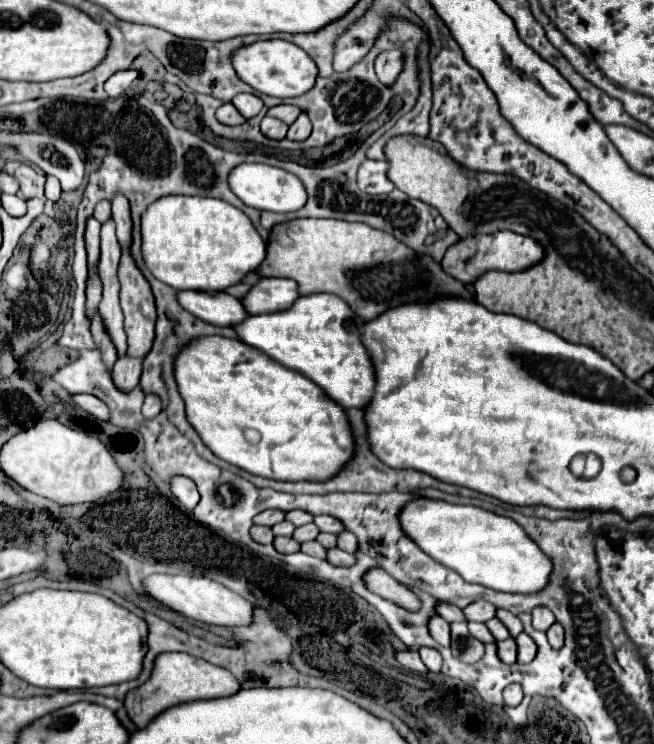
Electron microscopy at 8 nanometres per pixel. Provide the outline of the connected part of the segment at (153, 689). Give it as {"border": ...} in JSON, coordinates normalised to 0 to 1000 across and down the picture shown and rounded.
{"border":[[[251,876],[251,879],[239,882],[229,914],[220,922],[214,922],[211,927],[199,927],[193,933],[190,949],[193,949],[199,968],[211,978],[220,978],[235,962],[242,962],[248,954],[254,954],[266,946],[291,944],[291,941],[321,941],[321,938],[355,935],[364,927],[367,927],[367,922],[364,922],[364,917],[358,917],[358,909],[349,901],[318,892],[318,890],[297,884],[291,879]]]}

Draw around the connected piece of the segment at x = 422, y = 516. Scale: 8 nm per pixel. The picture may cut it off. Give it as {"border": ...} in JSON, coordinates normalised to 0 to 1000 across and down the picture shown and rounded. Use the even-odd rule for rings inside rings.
{"border":[[[633,669],[609,691],[618,718],[639,731],[645,742],[676,761],[700,769],[713,782],[737,785],[752,793],[813,798],[835,788],[841,753],[780,696],[761,694],[731,680],[688,677],[661,669]]]}

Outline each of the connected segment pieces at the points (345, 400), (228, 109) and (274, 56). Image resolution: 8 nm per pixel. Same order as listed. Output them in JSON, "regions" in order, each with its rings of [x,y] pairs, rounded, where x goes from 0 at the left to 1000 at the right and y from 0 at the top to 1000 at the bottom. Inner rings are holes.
{"regions":[[[[511,395],[459,398],[443,414],[379,425],[355,438],[364,457],[401,470],[431,492],[453,497],[486,516],[523,548],[557,548],[572,530],[572,500],[560,468],[550,460],[554,430]]],[[[355,137],[339,140],[339,142],[330,148],[330,159],[333,159],[339,167],[352,167],[352,169],[361,169],[361,167],[373,167],[373,164],[376,164],[376,159],[370,159],[370,153],[358,145]]],[[[428,51],[394,54],[388,59],[367,62],[355,70],[352,83],[370,110],[382,113],[388,121],[401,126],[413,126],[422,132],[446,132],[459,129],[462,124],[471,124],[486,102],[486,91],[477,83],[477,78],[468,70],[462,70],[462,65],[456,65],[453,59]]]]}

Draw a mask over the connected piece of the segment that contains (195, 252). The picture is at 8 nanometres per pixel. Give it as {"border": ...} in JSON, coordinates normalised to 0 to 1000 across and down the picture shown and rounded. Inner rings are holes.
{"border":[[[251,263],[217,288],[217,347],[226,363],[269,390],[336,392],[364,382],[407,344],[407,325],[373,285],[355,274],[309,263]]]}

